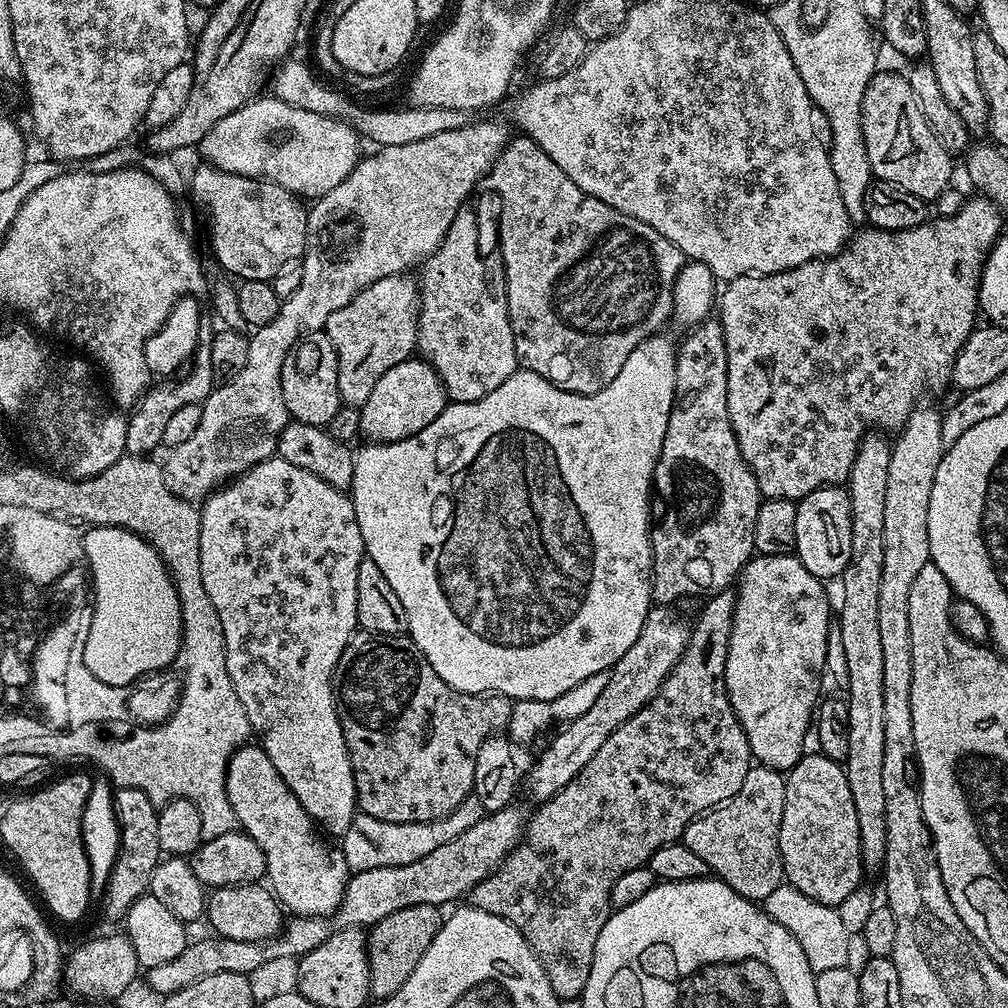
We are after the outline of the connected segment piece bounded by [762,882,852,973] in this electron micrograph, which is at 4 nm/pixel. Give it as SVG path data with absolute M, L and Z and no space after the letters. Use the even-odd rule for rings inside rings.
M785 882L762 901L762 907L779 925L785 926L786 930L798 938L799 946L805 952L813 972L840 969L849 965L852 938L833 905L814 902L792 884Z

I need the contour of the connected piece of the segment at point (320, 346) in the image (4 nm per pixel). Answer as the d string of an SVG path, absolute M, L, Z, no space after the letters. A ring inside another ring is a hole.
M322 330L309 332L286 354L282 366L282 398L286 398L286 410L289 417L298 422L327 426L330 418L334 418L334 414L338 414L338 410L342 407L338 394L338 358L330 338Z

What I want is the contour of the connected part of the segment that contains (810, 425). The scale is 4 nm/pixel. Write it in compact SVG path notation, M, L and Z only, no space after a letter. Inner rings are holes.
M972 198L965 199L962 210L958 210L958 214L953 216L941 216L939 218L929 219L927 222L907 228L906 230L898 230L891 232L890 230L882 230L881 228L873 228L871 226L864 226L860 233L853 235L845 244L842 251L837 252L835 256L827 257L823 260L811 260L802 266L794 266L790 270L782 270L775 272L769 276L739 276L733 280L727 281L723 285L722 291L718 296L718 319L722 330L724 331L724 341L726 342L726 362L728 363L728 413L730 414L730 422L734 434L738 438L738 450L742 454L742 458L750 466L750 470L754 474L754 478L758 482L758 490L761 497L765 500L773 500L774 498L786 498L787 500L794 500L799 502L806 494L810 494L819 488L827 488L829 486L840 486L845 483L850 474L850 470L854 466L854 458L856 451L860 445L861 440L869 435L873 430L888 430L884 428L893 428L899 430L904 427L904 423L910 418L910 414L921 403L923 394L927 388L944 388L952 384L952 367L956 361L958 350L962 350L962 346L966 342L966 338L972 332L973 328L977 327L978 320L978 293L980 290L980 273L984 270L984 262L988 258L988 253L992 250L992 245L1000 239L1002 235L1002 217L999 209L995 204L987 198Z

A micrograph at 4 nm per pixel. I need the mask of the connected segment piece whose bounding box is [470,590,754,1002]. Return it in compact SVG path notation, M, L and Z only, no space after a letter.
M732 590L714 592L705 600L708 601L705 602L704 609L701 610L700 617L696 620L696 625L694 623L691 625L686 650L662 682L656 697L642 710L638 710L638 714L634 714L629 720L622 722L622 726L618 726L618 730L614 730L614 734L610 734L610 738L606 738L606 742L602 742L602 746L598 746L598 754L594 754L594 758L590 758L590 762L586 762L586 766L582 766L579 774L562 791L551 796L549 800L543 801L537 807L540 809L533 816L531 813L520 843L508 853L496 871L490 873L482 882L478 882L478 886L474 886L471 890L471 907L481 908L490 914L508 920L522 934L522 938L526 938L530 950L534 950L538 962L546 970L556 999L561 1002L579 1000L586 990L586 978L590 978L590 966L594 962L594 946L598 942L598 934L602 934L602 926L606 926L609 916L614 911L610 902L610 890L614 888L614 882L618 882L618 878L622 878L622 874L626 874L626 870L638 870L645 867L654 854L654 850L667 844L677 843L683 837L686 826L691 820L698 818L708 809L724 803L725 800L734 798L734 794L738 794L738 790L742 790L742 781L746 778L746 774L754 767L752 751L746 742L746 734L730 706L730 698L726 690L726 650L728 649L728 639L732 633L736 594Z

